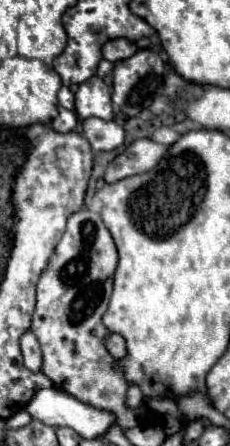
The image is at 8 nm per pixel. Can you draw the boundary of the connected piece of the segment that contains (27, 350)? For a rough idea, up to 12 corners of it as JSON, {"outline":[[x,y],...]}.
{"outline":[[32,330],[20,338],[22,358],[28,370],[40,372],[42,352]]}

